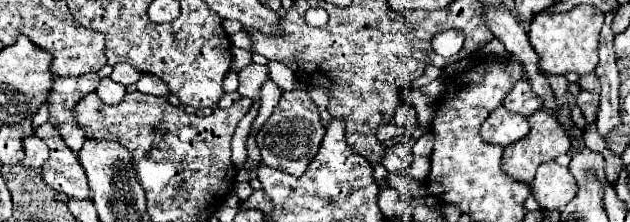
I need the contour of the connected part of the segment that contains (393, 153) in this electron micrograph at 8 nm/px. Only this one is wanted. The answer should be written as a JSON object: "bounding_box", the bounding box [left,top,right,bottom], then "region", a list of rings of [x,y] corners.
{"bounding_box":[382,141,414,175],"region":[[[408,141],[406,145],[402,145],[402,149],[390,149],[384,159],[382,165],[388,169],[388,173],[398,173],[398,175],[406,175],[410,165],[412,165],[412,145],[414,141]]]}

